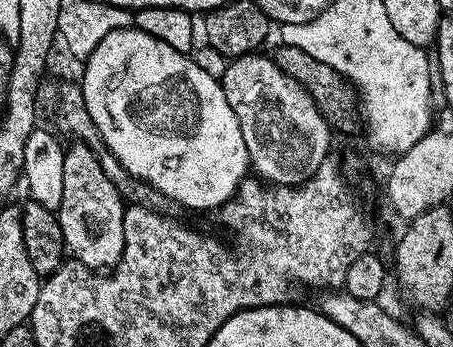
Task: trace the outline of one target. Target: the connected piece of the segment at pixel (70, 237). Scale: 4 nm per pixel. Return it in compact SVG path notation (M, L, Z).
M84 144L66 145L63 156L63 200L55 212L63 228L66 251L88 270L112 271L123 256L123 216L126 209L121 191L103 172L100 157Z

